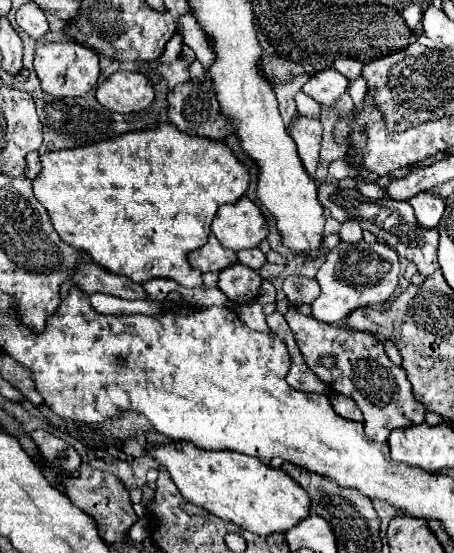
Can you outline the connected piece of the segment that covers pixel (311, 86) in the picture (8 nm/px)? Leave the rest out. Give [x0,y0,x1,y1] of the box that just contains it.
[302,67,350,105]

